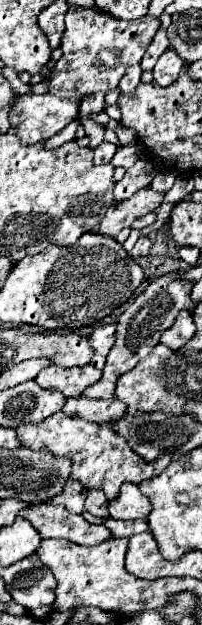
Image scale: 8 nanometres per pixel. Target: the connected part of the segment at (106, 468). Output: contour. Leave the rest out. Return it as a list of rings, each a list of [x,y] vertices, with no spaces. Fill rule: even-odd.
[[[63,412],[51,414],[45,422],[29,424],[17,428],[17,438],[23,446],[31,450],[47,450],[55,456],[65,456],[71,460],[71,478],[79,480],[87,490],[99,488],[105,492],[107,500],[113,500],[123,482],[143,482],[159,476],[171,462],[171,454],[163,454],[155,460],[141,458],[123,436],[119,436],[111,426],[93,424],[81,418],[65,416]]]

